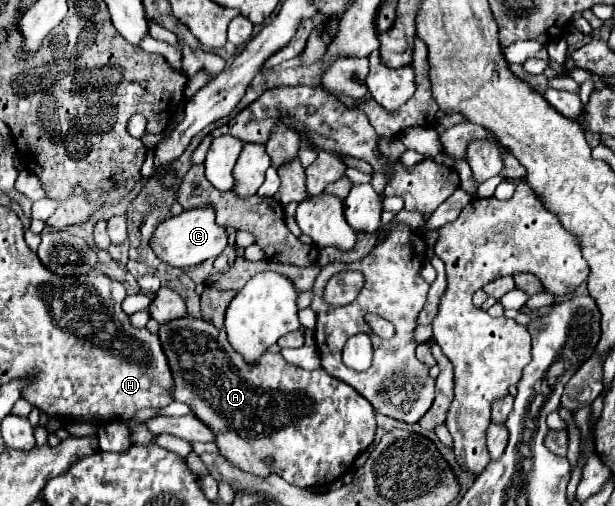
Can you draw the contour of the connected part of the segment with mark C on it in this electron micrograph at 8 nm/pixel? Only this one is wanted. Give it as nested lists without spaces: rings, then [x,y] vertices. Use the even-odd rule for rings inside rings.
[[[198,205],[194,209],[182,211],[176,217],[170,217],[158,225],[150,241],[156,255],[172,267],[190,267],[206,259],[216,259],[228,245],[226,227],[216,223],[216,211],[212,205]]]

